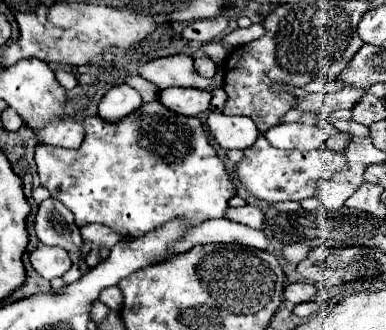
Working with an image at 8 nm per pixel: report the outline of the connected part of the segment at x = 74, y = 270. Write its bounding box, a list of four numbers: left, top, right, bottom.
[36,198,90,286]

